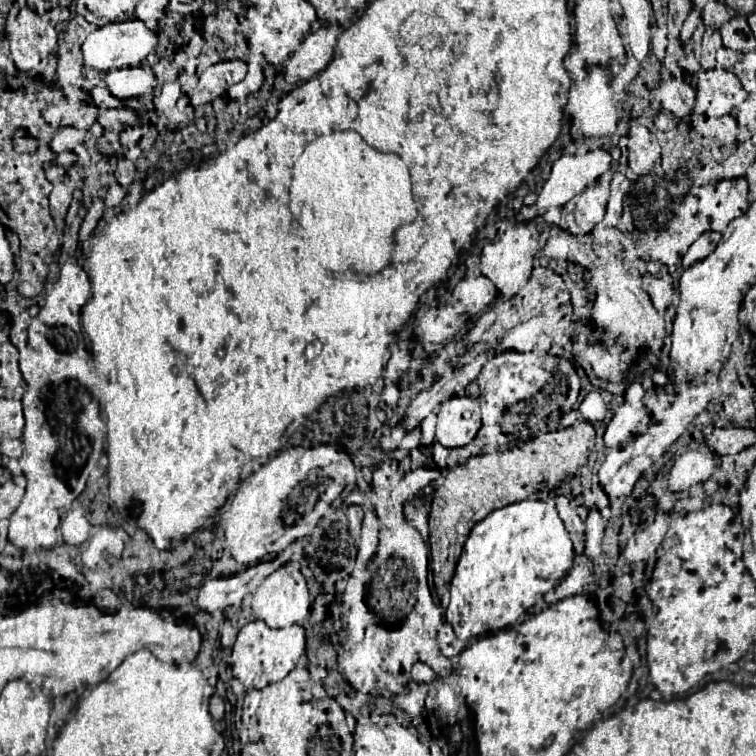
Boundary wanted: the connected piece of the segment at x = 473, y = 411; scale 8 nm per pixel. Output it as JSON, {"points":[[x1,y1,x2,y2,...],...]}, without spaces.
{"points":[[455,394,439,404,435,442,447,448,469,444,481,428,479,404,475,398]]}

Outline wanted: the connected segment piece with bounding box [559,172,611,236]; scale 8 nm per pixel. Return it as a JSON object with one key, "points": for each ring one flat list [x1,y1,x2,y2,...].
{"points":[[609,172,603,174,601,180,597,180,593,186,587,186,581,194,571,198,571,202,563,206,559,224,563,226,565,220,567,232,575,236,585,236,593,230,597,222,603,220,605,206,609,200,609,178]]}

